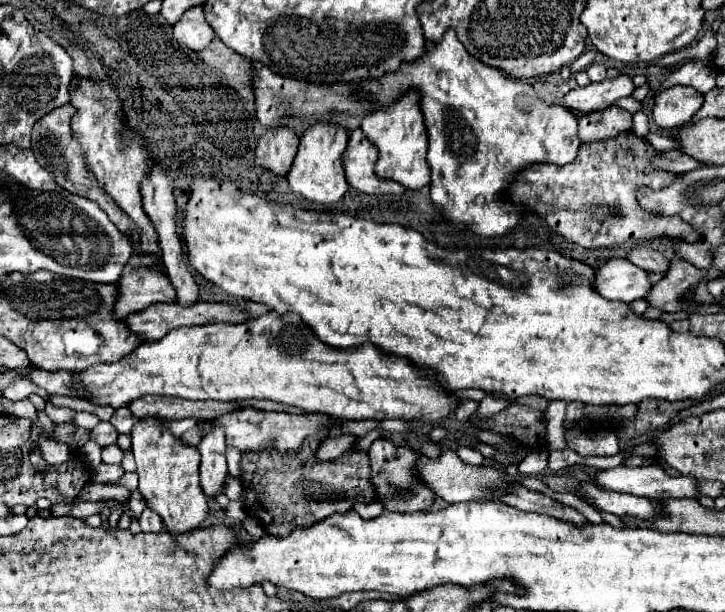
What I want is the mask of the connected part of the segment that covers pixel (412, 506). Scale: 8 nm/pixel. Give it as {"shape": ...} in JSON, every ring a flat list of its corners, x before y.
{"shape":[[379,438,371,444,367,454,371,458,371,474,373,474,373,484,377,488,377,500,381,500,387,510,417,512,433,506,435,496,431,494,431,490,427,490,425,486,419,486,419,482,411,482,411,462,415,462,415,452,411,448,395,446,387,438]]}

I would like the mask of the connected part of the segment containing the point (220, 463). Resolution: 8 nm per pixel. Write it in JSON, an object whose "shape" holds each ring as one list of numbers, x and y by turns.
{"shape":[[215,428,203,436,199,444,201,452,201,488,205,494,223,494,225,480,229,476,225,462,225,434,223,428]]}

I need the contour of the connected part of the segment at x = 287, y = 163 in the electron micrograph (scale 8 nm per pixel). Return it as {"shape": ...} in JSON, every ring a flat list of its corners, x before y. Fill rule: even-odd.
{"shape":[[289,128,267,130,255,148,255,164,277,176,287,176,297,154,299,138]]}

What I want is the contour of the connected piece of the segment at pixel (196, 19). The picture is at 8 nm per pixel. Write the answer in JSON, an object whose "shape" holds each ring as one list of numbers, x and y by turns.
{"shape":[[193,6,187,10,187,14,181,16,181,20,173,26,173,36,177,42,191,50,203,50,209,46,209,42,215,38,215,32,203,18,203,8]]}

